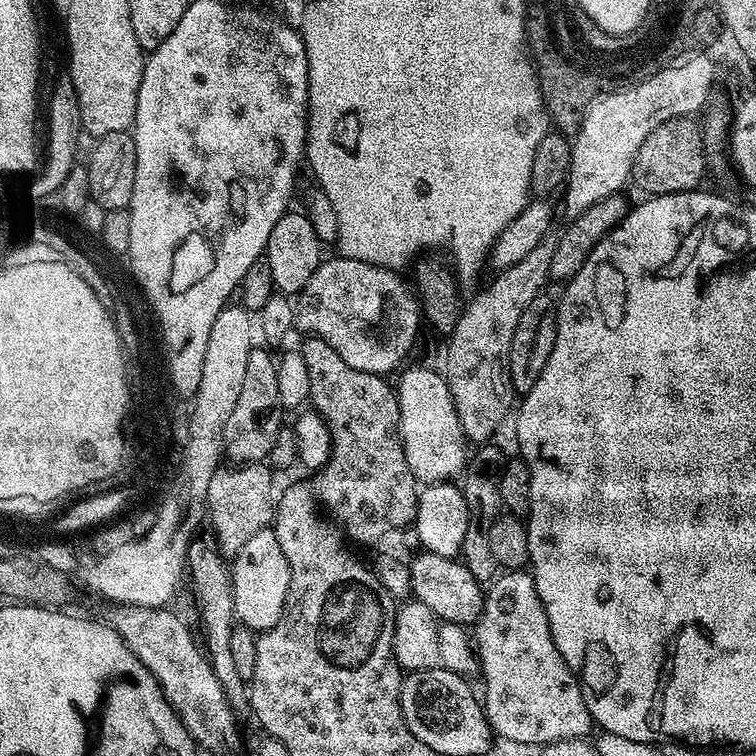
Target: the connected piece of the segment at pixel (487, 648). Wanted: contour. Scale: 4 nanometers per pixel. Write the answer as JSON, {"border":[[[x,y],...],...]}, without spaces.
{"border":[[[508,570],[503,574],[497,575],[495,579],[487,585],[486,591],[484,592],[484,606],[480,609],[480,617],[478,617],[474,627],[471,629],[470,637],[476,649],[476,658],[480,661],[479,675],[481,677],[484,676],[484,696],[482,692],[484,713],[488,719],[488,725],[491,726],[493,733],[495,733],[499,739],[501,736],[502,739],[509,740],[512,744],[536,744],[535,746],[543,746],[553,744],[559,740],[578,740],[587,737],[589,735],[587,733],[588,731],[593,731],[594,721],[592,715],[588,713],[586,702],[582,698],[580,684],[577,682],[576,676],[570,670],[566,658],[562,658],[562,654],[558,654],[558,646],[554,646],[554,638],[550,634],[546,610],[542,606],[542,598],[538,598],[538,590],[536,589],[536,583],[532,581],[531,571]]]}

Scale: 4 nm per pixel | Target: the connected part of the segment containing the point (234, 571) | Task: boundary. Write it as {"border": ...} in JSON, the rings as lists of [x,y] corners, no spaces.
{"border":[[[266,527],[258,530],[258,534],[254,534],[254,538],[243,540],[236,549],[236,555],[231,557],[230,567],[235,619],[257,634],[268,631],[278,622],[284,609],[286,594],[290,590],[290,566],[286,562],[286,554],[282,554],[282,546],[278,546],[275,531],[271,527]]]}

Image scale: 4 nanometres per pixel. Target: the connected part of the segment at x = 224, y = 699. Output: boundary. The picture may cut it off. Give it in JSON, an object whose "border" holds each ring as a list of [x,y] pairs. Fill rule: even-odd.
{"border":[[[125,604],[113,607],[110,623],[112,629],[124,638],[126,646],[154,674],[160,683],[160,689],[172,708],[178,713],[180,721],[186,726],[187,732],[201,749],[230,750],[237,746],[240,740],[238,717],[233,713],[227,695],[220,680],[218,680],[205,651],[195,642],[188,629],[182,629],[178,615],[172,613],[171,607],[147,608],[146,606],[126,606]]]}

